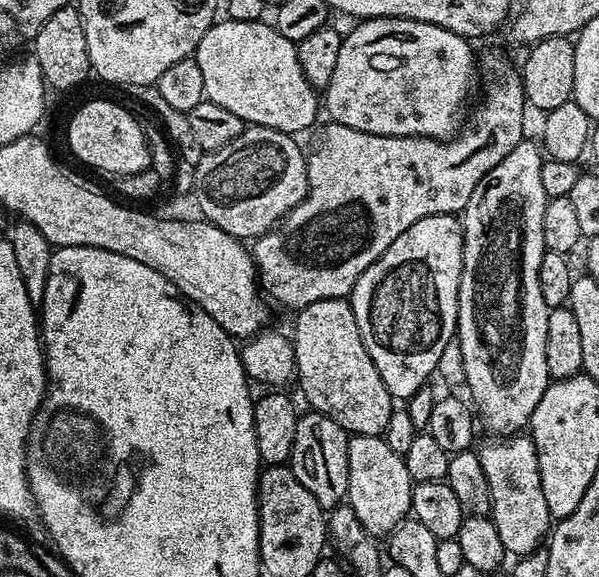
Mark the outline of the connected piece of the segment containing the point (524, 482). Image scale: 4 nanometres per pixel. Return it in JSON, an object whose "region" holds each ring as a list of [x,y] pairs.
{"region":[[[511,435],[491,441],[494,442],[478,453],[484,475],[488,475],[489,516],[507,554],[515,558],[523,557],[540,548],[552,529],[548,502],[544,500],[544,487],[540,487],[538,448],[526,435]]]}

